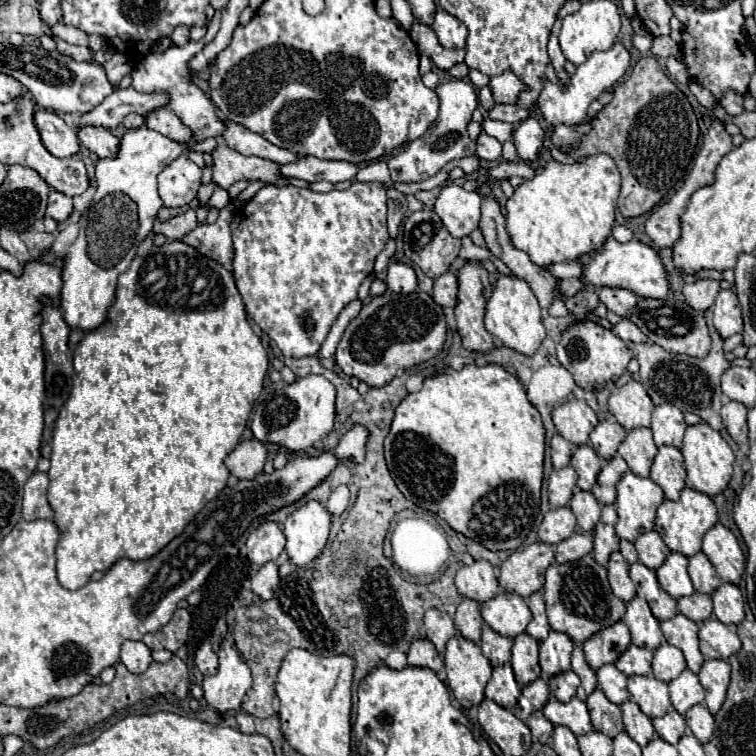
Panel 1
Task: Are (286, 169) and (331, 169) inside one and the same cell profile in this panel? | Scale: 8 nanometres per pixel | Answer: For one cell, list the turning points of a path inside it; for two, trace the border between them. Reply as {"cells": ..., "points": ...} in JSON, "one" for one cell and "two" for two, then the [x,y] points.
{"cells":"one","points":[[330,168]]}

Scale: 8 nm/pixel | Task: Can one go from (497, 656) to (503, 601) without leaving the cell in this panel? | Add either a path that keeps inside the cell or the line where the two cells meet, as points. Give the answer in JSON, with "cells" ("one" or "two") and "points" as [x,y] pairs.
{"cells":"two","points":[[485,623],[488,623],[494,630],[496,630],[496,632],[498,632],[498,634],[514,639]]}

